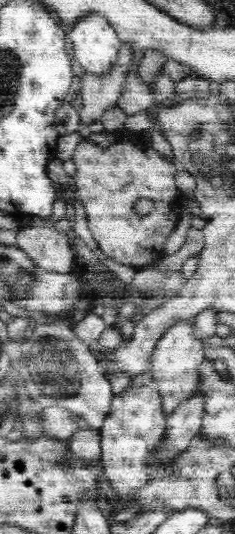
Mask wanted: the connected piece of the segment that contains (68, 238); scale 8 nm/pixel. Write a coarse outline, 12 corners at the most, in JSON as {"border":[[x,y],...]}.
{"border":[[41,221],[16,243],[40,269],[69,273],[73,236]]}

